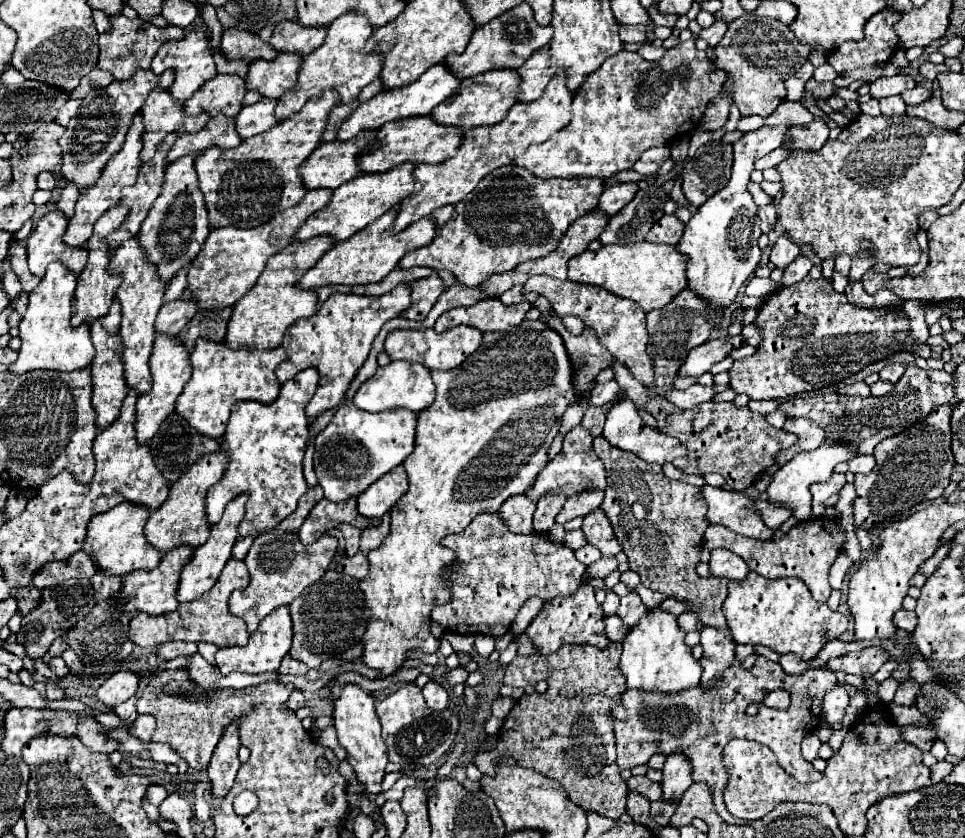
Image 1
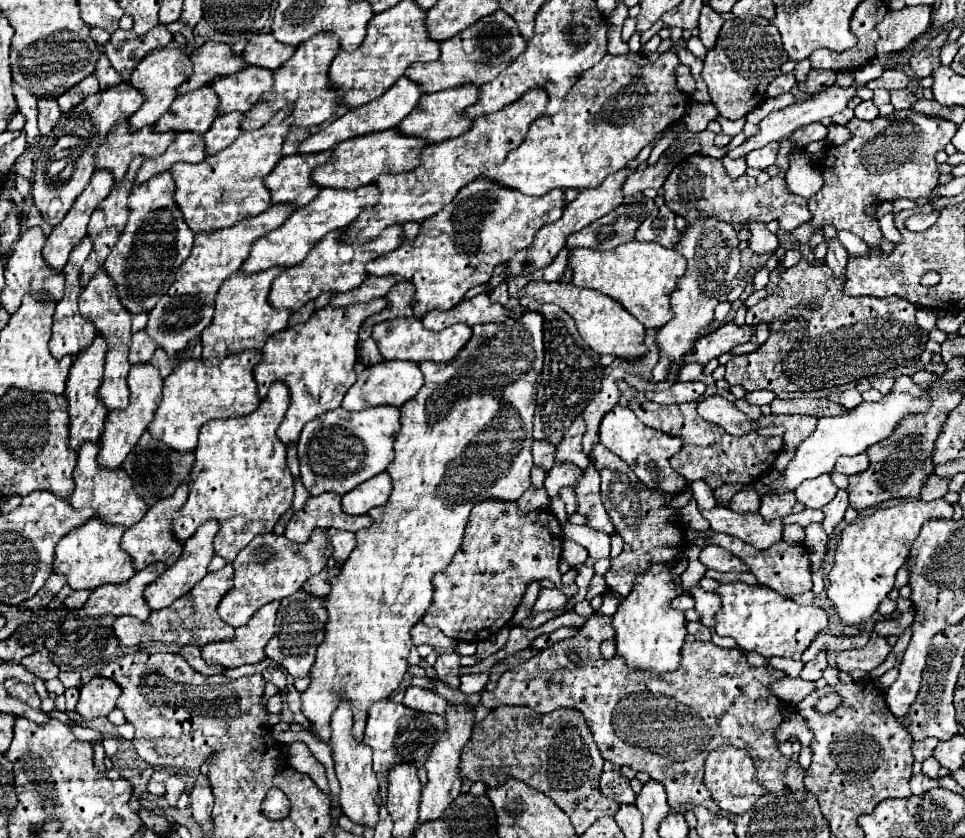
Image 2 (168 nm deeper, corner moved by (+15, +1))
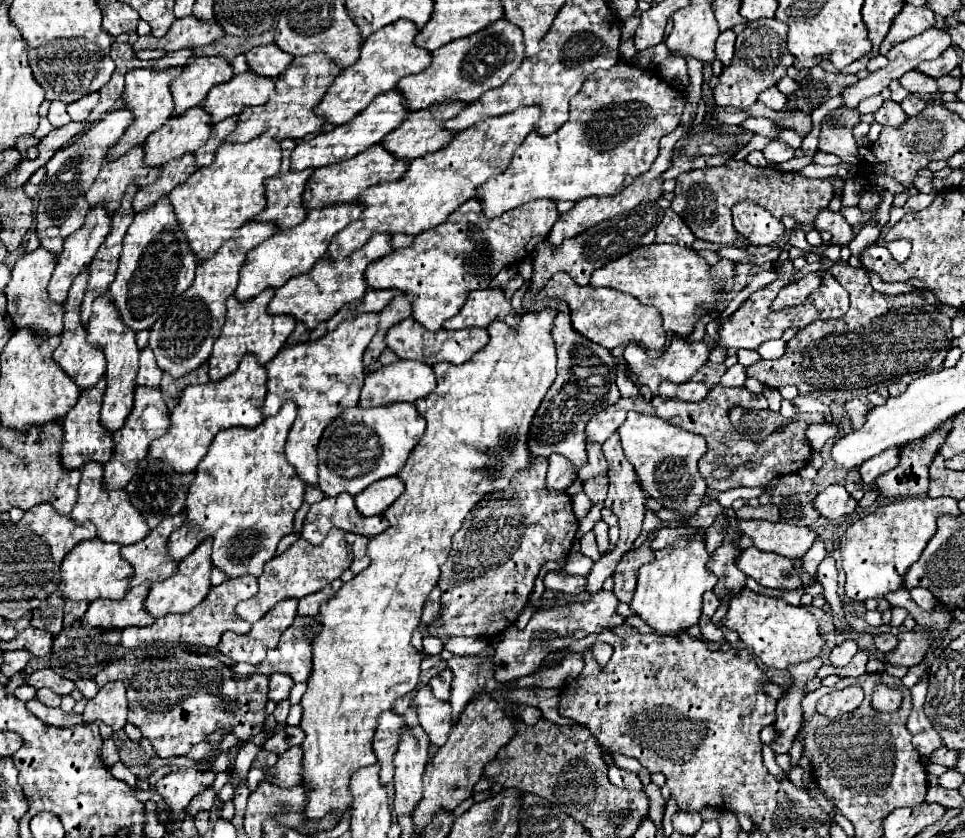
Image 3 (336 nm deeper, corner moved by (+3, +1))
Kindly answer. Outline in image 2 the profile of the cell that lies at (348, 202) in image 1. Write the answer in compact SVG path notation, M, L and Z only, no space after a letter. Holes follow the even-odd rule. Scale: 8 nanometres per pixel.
M367 184L361 186L357 190L321 190L319 196L307 204L305 208L297 208L297 212L293 212L277 230L269 232L267 236L263 236L261 240L257 240L247 256L247 260L241 266L243 274L255 274L273 266L295 266L301 260L305 260L305 256L309 254L309 250L331 230L341 230L347 228L365 208L371 208L373 204L377 204L379 200L379 192L377 186Z

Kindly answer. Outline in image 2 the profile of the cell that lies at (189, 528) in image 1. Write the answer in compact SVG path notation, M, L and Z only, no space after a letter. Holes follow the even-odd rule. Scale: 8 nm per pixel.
M181 484L181 488L177 488L177 492L173 496L169 496L169 500L159 500L153 508L147 510L147 514L143 516L141 522L137 522L133 528L125 530L121 548L131 556L135 570L143 570L145 566L149 566L153 562L163 562L165 566L171 566L179 558L181 544L175 540L175 536L171 532L171 520L173 520L173 514L185 504L187 492L189 492L187 484Z

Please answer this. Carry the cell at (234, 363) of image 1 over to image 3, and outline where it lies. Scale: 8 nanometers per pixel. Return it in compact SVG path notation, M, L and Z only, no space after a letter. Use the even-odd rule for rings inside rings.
M247 354L231 376L217 382L209 380L207 384L187 386L181 394L179 404L171 412L169 430L161 438L151 442L149 446L151 456L169 462L177 472L193 472L207 454L207 448L219 430L231 426L253 428L263 422L261 404L265 402L267 392L265 382L267 382L265 368L257 362L257 358Z

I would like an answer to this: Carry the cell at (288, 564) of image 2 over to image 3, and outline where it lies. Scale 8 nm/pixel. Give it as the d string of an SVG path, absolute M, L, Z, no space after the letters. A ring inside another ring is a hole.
M333 528L327 534L327 538L323 540L323 544L319 544L319 546L313 546L307 540L299 538L291 548L287 548L279 556L273 556L273 560L269 560L269 564L265 564L265 572L259 578L259 592L257 592L257 596L253 596L253 598L237 604L235 612L245 622L253 624L259 618L263 618L277 602L287 600L287 598L301 600L307 594L313 594L313 592L325 588L335 578L339 578L345 568L349 568L351 560L353 560L351 546L347 544L343 530L335 530Z

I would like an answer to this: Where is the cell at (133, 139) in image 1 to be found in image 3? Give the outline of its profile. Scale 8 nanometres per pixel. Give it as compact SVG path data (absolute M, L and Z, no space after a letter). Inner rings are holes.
M91 208L85 216L85 224L65 238L63 252L57 254L55 270L49 282L51 300L63 302L67 298L67 290L73 278L93 260L97 248L103 244L107 232L111 228L111 216L101 208Z

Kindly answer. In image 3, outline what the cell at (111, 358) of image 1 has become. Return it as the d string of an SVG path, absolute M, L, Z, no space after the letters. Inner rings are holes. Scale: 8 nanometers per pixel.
M101 376L97 386L85 388L85 392L81 392L81 396L79 396L79 402L69 410L69 416L65 416L65 420L63 420L65 440L63 440L63 448L61 448L61 462L65 468L81 468L89 460L97 460L103 464L109 460L109 456L113 452L113 438L99 424L103 392L105 392L105 376Z

